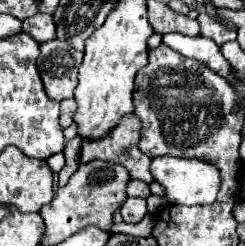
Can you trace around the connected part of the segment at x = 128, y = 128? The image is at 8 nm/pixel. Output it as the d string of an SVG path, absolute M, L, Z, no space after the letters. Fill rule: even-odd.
M128 114L108 136L100 140L84 138L78 160L80 164L92 160L108 160L124 166L130 172L130 178L152 184L154 182L154 176L150 172L152 158L140 152L138 140L140 140L140 122L134 114Z

